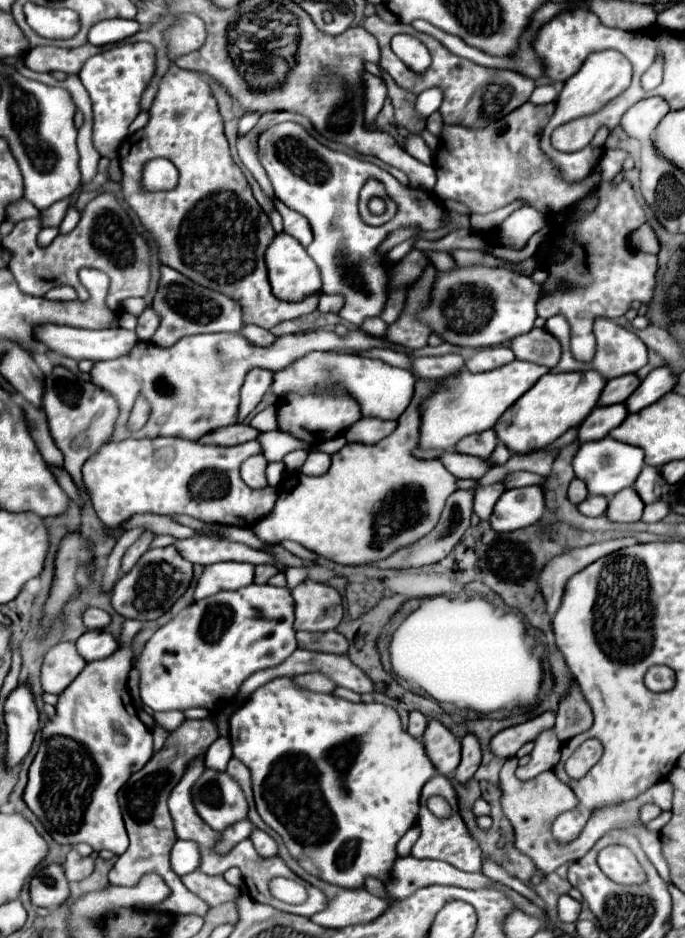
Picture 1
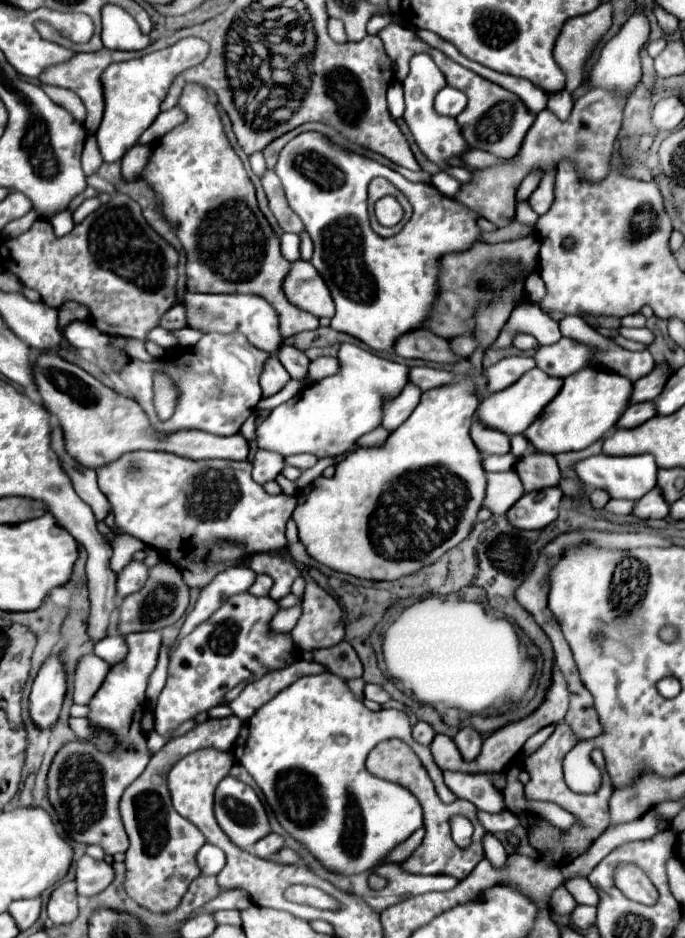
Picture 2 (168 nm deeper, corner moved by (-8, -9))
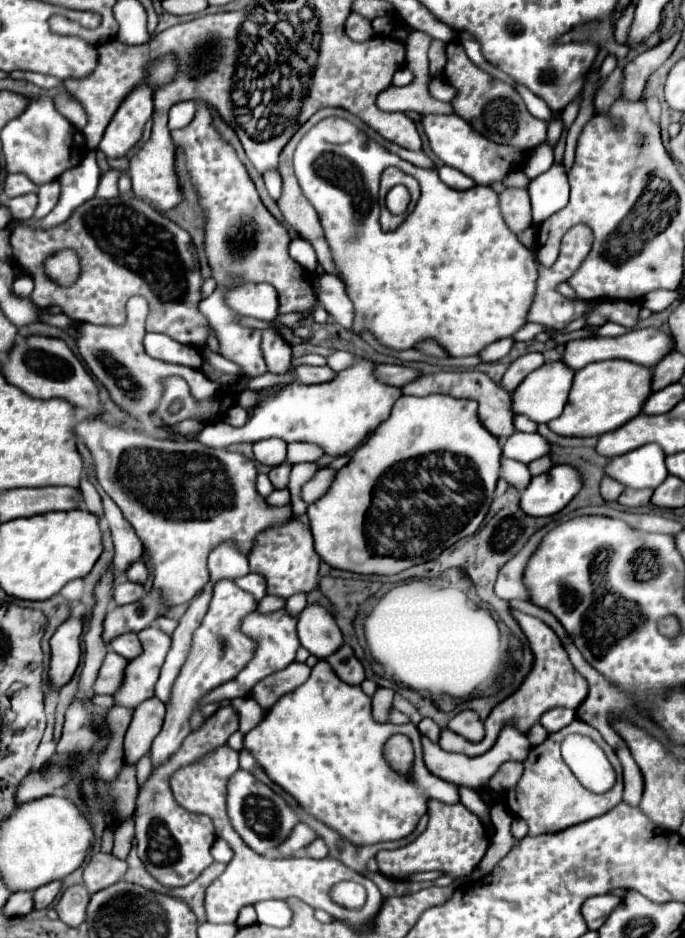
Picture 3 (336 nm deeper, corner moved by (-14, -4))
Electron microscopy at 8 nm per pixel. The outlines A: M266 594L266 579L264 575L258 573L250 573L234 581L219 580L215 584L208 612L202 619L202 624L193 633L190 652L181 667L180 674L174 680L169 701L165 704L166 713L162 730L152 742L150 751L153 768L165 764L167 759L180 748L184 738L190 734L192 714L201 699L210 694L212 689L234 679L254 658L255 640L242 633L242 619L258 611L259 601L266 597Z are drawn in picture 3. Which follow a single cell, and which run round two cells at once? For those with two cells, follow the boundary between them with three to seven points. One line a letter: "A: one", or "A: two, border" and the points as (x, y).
A: two, border (233, 582), (249, 592), (258, 602)

